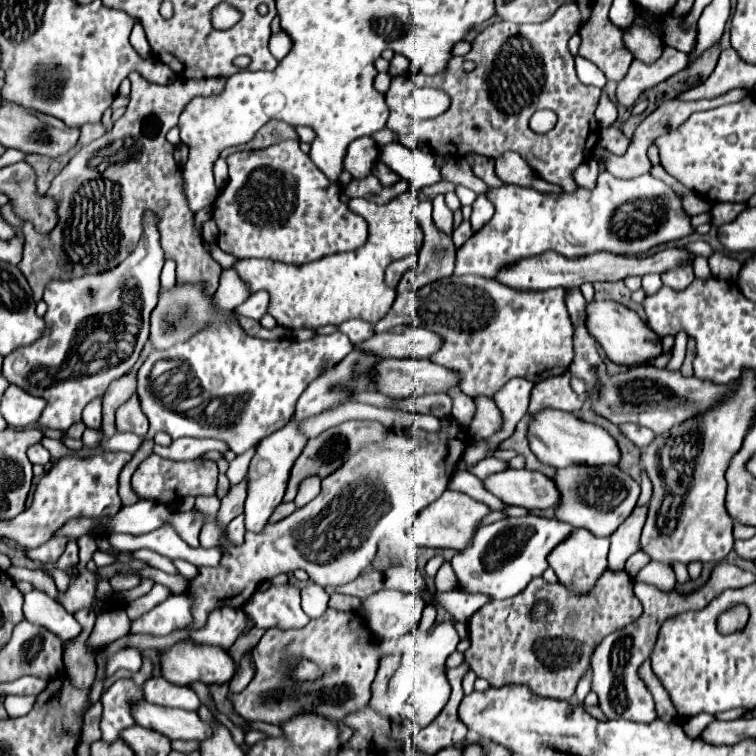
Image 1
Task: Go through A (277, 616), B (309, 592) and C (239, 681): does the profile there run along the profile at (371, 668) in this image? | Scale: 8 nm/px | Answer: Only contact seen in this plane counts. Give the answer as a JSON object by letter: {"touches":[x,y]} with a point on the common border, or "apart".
{"A":{"touches":[288,628]},"B":{"touches":[319,616]},"C":{"touches":[246,686]}}

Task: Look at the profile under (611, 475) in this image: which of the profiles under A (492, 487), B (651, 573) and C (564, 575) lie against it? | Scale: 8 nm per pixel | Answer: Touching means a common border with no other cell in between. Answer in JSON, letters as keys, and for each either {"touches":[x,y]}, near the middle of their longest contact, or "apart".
{"A":{"touches":[557,491]},"B":"apart","C":{"touches":[592,532]}}

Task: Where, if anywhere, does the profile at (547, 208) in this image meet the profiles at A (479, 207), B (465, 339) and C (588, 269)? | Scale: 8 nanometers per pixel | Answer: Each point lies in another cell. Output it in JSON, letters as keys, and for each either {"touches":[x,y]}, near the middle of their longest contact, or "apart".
{"A":{"touches":[494,209]},"B":{"touches":[483,276]},"C":{"touches":[572,258]}}

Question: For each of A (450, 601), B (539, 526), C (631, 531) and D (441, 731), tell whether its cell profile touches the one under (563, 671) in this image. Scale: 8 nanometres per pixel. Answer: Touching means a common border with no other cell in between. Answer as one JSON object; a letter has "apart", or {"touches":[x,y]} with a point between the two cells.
{"A":{"touches":[478,610]},"B":{"touches":[519,591]},"C":{"touches":[615,573]},"D":{"touches":[467,662]}}

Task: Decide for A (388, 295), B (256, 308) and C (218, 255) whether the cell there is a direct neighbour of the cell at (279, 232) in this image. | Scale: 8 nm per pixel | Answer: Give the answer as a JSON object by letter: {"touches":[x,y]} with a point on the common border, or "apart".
{"A":{"touches":[324,256]},"B":"apart","C":{"touches":[226,252]}}

